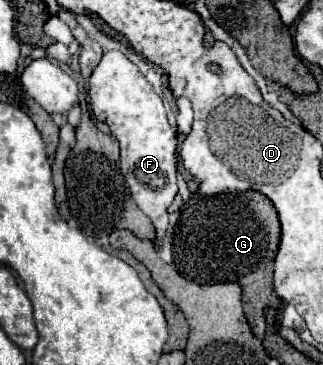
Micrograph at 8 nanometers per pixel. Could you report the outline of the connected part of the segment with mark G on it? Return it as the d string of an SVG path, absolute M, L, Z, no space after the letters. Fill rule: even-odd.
M241 191L241 193L225 193L217 197L203 197L199 193L191 193L191 199L183 203L181 217L173 229L173 263L177 271L197 283L221 283L221 281L237 281L243 287L245 299L245 317L251 325L251 331L257 337L265 333L265 315L263 309L267 305L269 295L273 293L273 261L277 255L281 237L281 225L277 217L277 209L259 191Z

